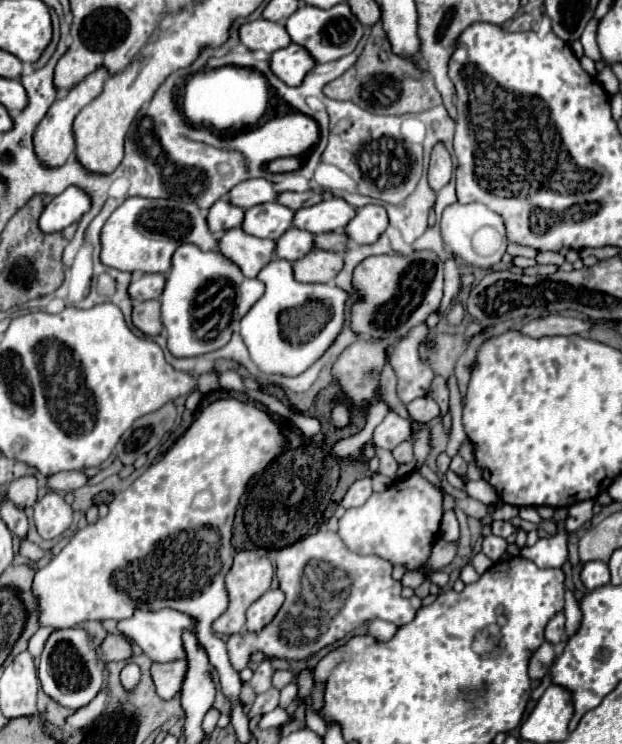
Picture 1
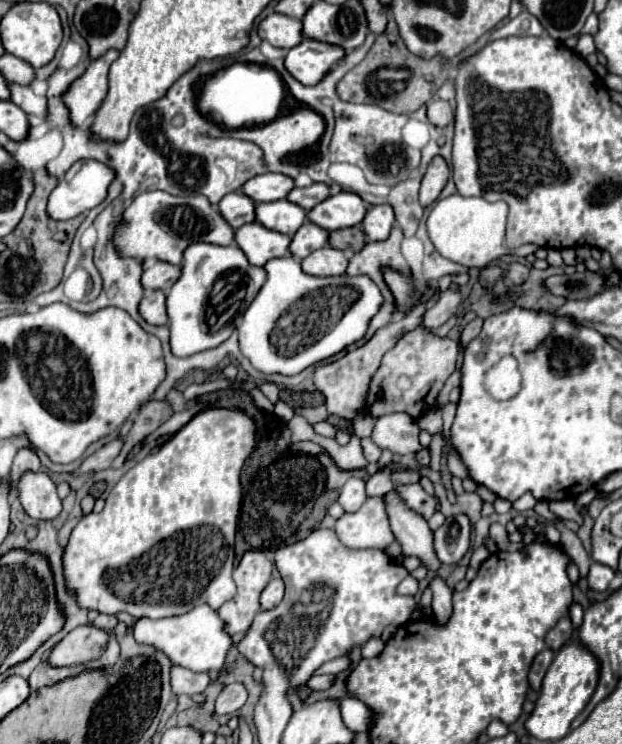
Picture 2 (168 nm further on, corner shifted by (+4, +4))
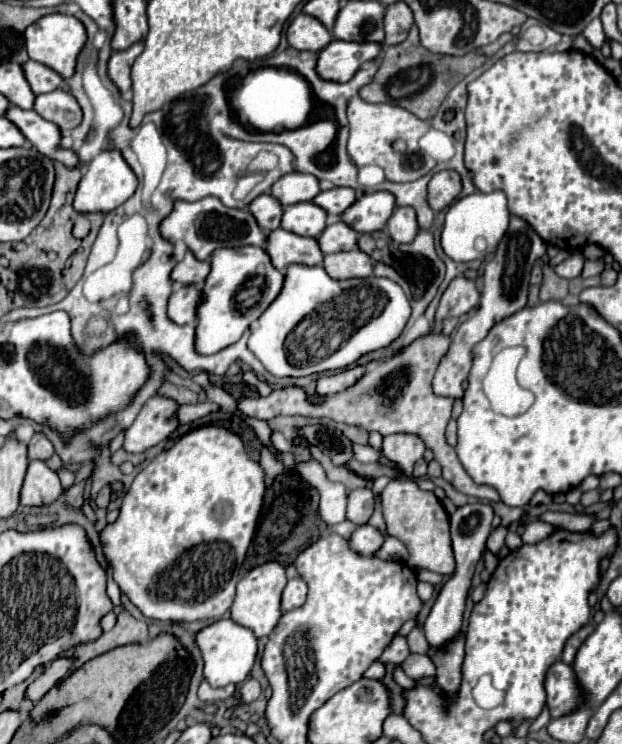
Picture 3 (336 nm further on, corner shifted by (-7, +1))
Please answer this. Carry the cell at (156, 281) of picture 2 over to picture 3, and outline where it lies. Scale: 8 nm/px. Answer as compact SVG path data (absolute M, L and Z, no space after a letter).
M190 251L186 257L174 267L172 271L172 281L186 283L186 285L202 285L204 279L208 277L210 263L208 261L198 261Z

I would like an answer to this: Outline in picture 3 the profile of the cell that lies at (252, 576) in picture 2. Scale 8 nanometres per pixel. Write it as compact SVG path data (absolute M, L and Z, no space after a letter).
M270 561L270 563L264 563L264 565L256 567L256 569L252 569L238 583L236 599L234 599L234 605L230 609L232 621L238 623L238 625L242 625L242 627L252 629L256 637L270 635L270 631L276 627L278 619L282 617L282 611L280 611L280 595L282 595L282 589L284 587L286 587L286 573L284 573L284 567L280 563Z

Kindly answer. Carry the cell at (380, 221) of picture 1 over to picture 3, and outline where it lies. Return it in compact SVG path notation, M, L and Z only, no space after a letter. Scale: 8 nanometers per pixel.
M398 207L388 221L388 233L394 243L412 243L420 227L416 223L416 211L412 207Z

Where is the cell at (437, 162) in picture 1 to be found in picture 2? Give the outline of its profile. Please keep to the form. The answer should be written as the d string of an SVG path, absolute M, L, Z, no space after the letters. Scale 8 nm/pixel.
M435 156L421 180L421 190L419 190L419 202L423 206L429 206L433 204L441 190L445 188L447 184L447 178L449 178L449 168L447 168L447 162L443 156Z

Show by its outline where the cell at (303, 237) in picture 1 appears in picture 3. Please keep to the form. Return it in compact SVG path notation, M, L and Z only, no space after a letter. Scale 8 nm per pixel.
M338 221L338 223L328 225L324 229L324 233L318 237L318 243L320 243L320 249L324 253L338 253L338 251L356 249L358 247L358 237L360 237L360 233L356 233L344 221Z

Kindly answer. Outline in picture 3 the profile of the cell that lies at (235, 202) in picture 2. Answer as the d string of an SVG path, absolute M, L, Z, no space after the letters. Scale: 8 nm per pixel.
M260 195L250 203L250 213L256 217L258 225L268 233L280 227L280 219L284 215L284 207L280 205L278 199L272 195Z

